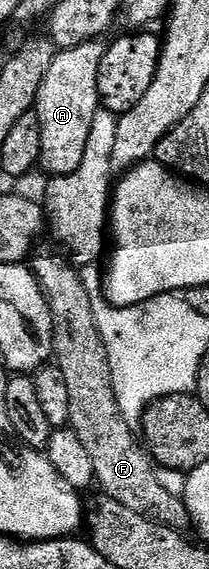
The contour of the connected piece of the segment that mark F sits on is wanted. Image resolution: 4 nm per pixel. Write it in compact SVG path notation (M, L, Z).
M60 253L57 254L50 258L34 257L31 269L53 313L53 358L67 380L71 396L69 426L75 436L83 440L83 448L87 448L91 456L91 465L97 477L96 485L102 486L105 489L102 491L123 504L123 508L131 508L131 512L139 516L157 522L160 526L169 526L172 530L188 531L191 519L184 501L171 496L171 492L159 484L158 467L148 449L139 441L138 435L137 438L133 435L134 427L123 416L123 412L119 412L107 348L101 339L91 296L87 296L83 288L78 267L66 261Z

